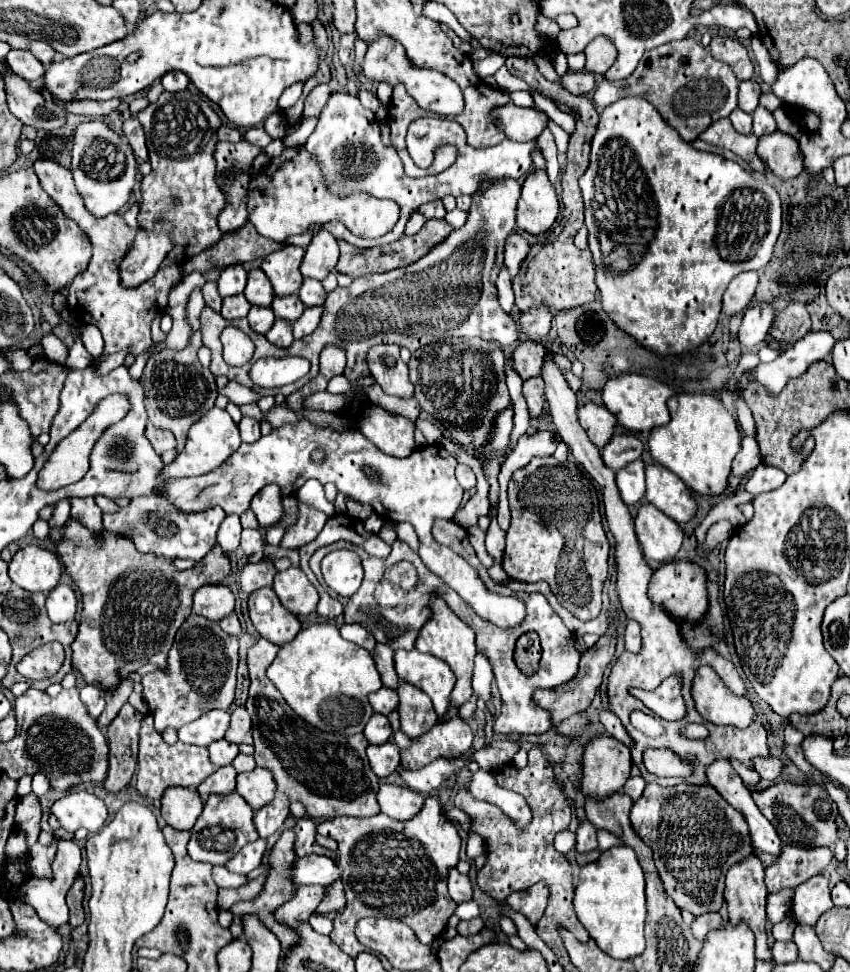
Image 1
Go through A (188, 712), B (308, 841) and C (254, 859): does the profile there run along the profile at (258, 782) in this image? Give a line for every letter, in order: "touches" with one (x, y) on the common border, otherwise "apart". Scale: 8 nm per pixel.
A: apart
B: apart
C: apart

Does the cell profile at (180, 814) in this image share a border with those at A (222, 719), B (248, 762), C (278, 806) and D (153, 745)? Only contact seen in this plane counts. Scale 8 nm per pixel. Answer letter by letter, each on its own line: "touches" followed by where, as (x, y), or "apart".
A: apart
B: apart
C: apart
D: touches (175, 786)

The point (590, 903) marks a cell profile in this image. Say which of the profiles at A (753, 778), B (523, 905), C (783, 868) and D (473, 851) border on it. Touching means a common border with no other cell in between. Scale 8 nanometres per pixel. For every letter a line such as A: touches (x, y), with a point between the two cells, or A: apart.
A: apart
B: apart
C: apart
D: apart

